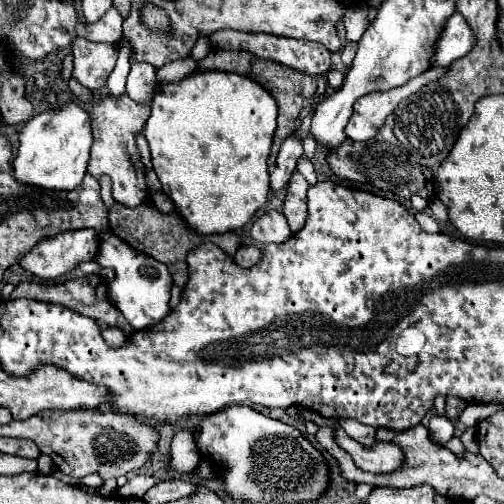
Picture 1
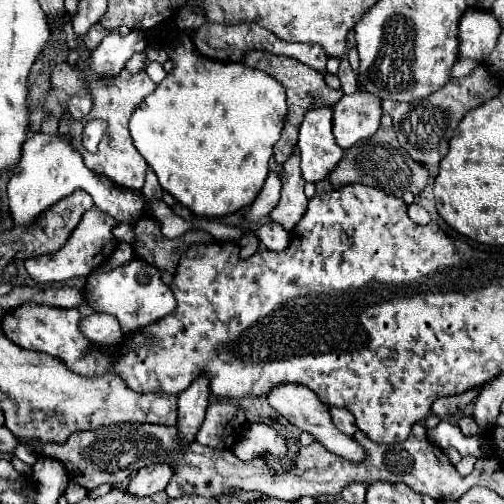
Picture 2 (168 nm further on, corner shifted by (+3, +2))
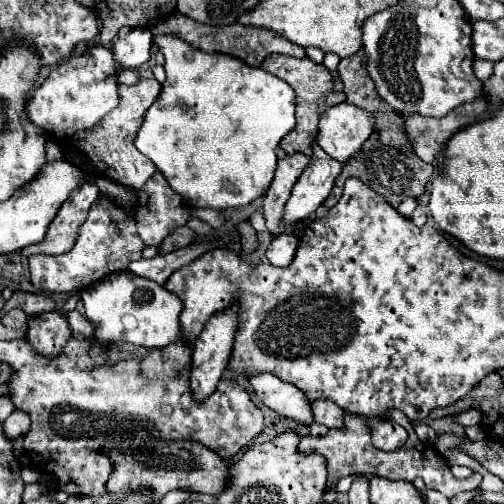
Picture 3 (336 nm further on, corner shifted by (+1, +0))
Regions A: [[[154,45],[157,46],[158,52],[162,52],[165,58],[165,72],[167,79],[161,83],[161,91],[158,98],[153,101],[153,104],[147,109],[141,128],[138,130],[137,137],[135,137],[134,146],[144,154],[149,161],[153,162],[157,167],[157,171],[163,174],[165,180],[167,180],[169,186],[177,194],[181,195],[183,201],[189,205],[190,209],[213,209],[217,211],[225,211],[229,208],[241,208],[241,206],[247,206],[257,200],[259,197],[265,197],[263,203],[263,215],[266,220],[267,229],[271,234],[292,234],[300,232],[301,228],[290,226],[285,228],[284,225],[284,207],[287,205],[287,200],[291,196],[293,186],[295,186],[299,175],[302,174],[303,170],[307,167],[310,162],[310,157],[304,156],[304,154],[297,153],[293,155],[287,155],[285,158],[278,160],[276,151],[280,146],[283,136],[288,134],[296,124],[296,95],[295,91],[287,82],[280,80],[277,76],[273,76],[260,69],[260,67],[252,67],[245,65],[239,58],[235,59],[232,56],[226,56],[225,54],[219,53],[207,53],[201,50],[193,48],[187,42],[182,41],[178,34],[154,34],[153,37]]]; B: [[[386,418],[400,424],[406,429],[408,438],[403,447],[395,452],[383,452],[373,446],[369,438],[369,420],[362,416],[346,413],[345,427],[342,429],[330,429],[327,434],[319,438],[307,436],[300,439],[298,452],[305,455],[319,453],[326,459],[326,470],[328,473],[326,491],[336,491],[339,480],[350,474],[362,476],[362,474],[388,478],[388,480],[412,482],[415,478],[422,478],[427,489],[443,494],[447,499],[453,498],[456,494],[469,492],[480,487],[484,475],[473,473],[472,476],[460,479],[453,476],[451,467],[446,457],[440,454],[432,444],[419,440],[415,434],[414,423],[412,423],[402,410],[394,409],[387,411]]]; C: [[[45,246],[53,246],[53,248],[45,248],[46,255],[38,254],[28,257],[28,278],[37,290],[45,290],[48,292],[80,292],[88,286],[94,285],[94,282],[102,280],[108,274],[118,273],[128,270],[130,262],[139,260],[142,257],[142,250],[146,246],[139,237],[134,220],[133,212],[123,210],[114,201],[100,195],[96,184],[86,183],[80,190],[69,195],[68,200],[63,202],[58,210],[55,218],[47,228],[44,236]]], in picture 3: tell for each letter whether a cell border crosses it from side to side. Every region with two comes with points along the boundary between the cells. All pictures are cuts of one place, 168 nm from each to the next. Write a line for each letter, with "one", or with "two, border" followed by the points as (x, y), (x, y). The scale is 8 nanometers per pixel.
A: two, border (278, 160), (273, 177), (264, 195)
B: one
C: two, border (99, 194), (90, 205), (86, 217), (77, 229), (72, 247), (58, 255), (45, 255)

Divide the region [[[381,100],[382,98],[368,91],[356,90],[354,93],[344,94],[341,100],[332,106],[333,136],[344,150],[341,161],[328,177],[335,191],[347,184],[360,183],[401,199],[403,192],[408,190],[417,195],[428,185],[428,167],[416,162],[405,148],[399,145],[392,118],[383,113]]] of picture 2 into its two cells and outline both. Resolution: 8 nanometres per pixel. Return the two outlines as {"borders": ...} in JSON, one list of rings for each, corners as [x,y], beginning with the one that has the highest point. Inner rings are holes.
{"borders":[[[[368,91],[344,94],[333,107],[333,136],[342,150],[348,150],[380,128],[382,98]]],[[[383,113],[380,121],[380,128],[370,138],[356,142],[354,146],[343,151],[343,157],[336,168],[331,171],[328,177],[333,184],[335,191],[347,184],[360,183],[372,188],[378,188],[395,198],[402,198],[403,192],[412,192],[417,195],[428,185],[428,167],[416,162],[411,155],[405,151],[399,142],[393,129],[393,122],[389,114]]]]}

